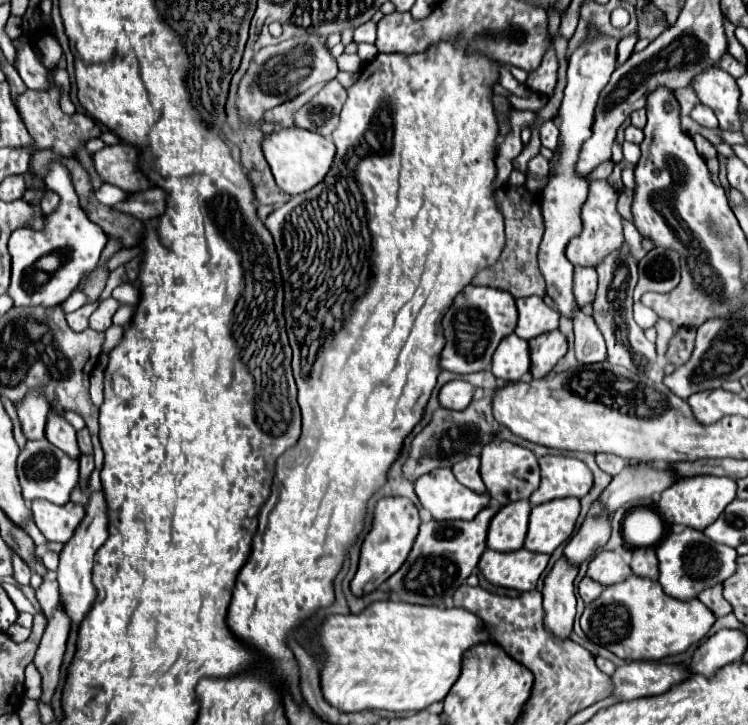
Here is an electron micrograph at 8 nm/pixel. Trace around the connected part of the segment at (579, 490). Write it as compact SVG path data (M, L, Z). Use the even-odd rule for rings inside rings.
M546 455L538 459L542 481L530 495L530 505L542 505L560 497L582 499L592 487L592 473L580 459L566 455Z

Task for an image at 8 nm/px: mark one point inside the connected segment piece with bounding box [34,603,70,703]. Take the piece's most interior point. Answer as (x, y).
(48, 659)

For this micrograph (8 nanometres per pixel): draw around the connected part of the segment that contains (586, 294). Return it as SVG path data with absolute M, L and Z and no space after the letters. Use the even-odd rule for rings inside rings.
M574 269L574 297L580 307L592 305L598 277L594 269Z

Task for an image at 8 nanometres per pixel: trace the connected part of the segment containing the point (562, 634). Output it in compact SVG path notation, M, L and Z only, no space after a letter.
M562 555L550 573L544 579L544 611L546 627L560 639L568 639L576 615L576 595L574 595L574 577L578 565L568 563Z

